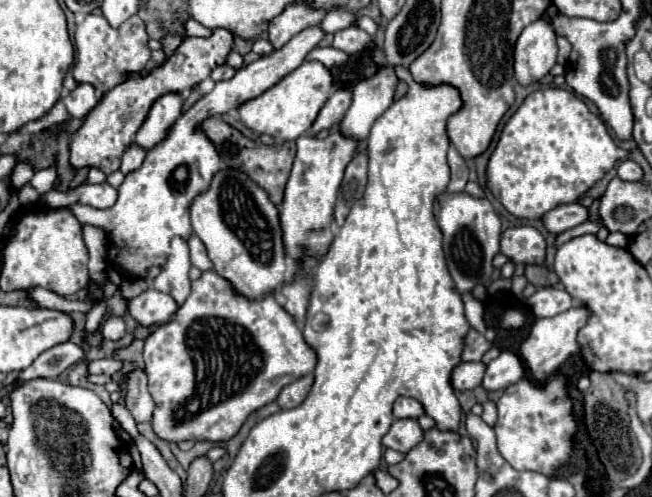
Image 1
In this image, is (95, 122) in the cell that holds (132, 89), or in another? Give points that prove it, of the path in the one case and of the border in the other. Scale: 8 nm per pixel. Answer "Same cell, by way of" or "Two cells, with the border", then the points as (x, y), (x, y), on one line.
Same cell, by way of (99, 113)

